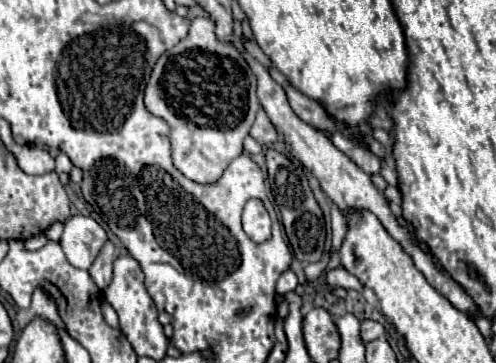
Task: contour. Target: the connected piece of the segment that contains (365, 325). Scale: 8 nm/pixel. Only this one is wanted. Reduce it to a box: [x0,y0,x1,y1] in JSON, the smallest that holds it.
[362,320,384,342]

